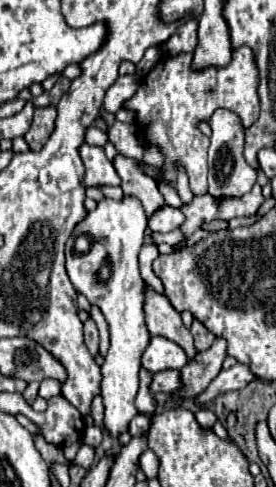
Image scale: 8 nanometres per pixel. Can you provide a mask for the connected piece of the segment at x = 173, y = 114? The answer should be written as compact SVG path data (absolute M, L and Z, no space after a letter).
M249 46L233 48L233 58L223 68L203 68L193 70L191 60L193 52L183 52L177 56L163 56L155 68L143 78L135 96L125 100L123 108L135 114L135 124L141 130L141 136L157 146L163 154L163 166L153 168L147 162L139 162L139 170L151 176L157 184L167 182L175 186L177 182L177 164L183 164L189 186L193 194L207 194L207 148L209 140L197 128L199 122L207 122L217 108L231 110L239 116L243 128L249 128L259 118L259 70L255 56Z

